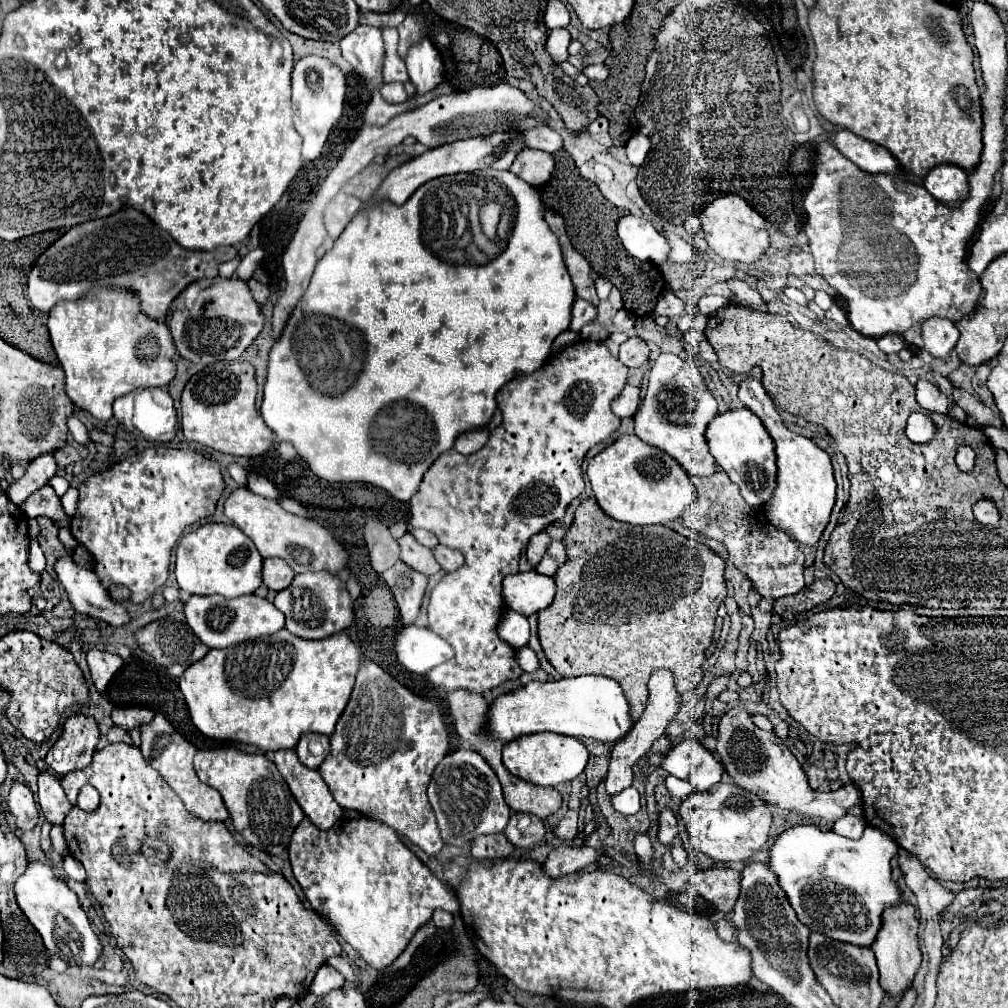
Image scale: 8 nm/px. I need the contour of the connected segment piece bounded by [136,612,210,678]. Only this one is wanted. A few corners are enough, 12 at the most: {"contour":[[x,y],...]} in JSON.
{"contour":[[184,612],[136,632],[144,652],[180,678],[210,650]]}

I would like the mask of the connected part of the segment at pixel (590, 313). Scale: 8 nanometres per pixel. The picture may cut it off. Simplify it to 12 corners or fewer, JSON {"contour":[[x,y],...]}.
{"contour":[[576,298],[570,330],[578,332],[596,318],[596,306]]}

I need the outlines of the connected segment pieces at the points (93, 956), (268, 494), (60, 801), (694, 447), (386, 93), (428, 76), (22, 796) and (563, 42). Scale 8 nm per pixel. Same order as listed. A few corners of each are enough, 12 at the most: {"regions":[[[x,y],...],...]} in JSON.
{"regions":[[[44,862],[16,900],[50,954],[94,966],[104,946],[76,892]],[[249,473],[247,486],[264,498],[282,500],[266,478]],[[50,772],[38,776],[38,802],[52,826],[62,826],[70,800]],[[661,353],[636,436],[690,476],[718,468],[704,430],[718,404],[700,370]],[[400,82],[384,84],[382,98],[392,104],[406,100],[406,90]],[[430,40],[406,56],[416,96],[444,80],[442,58]],[[14,782],[8,812],[18,830],[36,826],[38,810],[32,790]],[[566,28],[551,30],[544,44],[556,64],[568,58],[571,34]]]}

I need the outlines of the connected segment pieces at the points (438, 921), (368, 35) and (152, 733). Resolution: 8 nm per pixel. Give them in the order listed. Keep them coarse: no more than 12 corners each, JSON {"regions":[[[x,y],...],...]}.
{"regions":[[[436,910],[432,922],[436,928],[450,928],[452,914],[446,910]],[[358,24],[340,40],[342,56],[382,86],[380,28]],[[162,714],[140,726],[142,756],[202,820],[228,818],[198,780],[196,748]]]}

